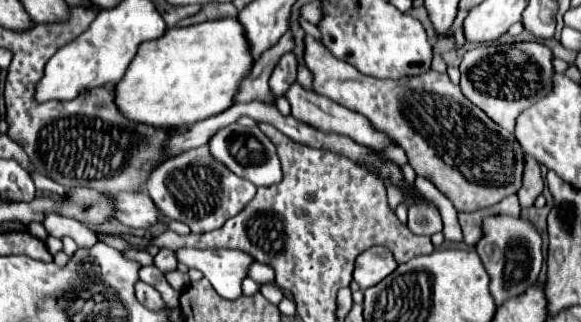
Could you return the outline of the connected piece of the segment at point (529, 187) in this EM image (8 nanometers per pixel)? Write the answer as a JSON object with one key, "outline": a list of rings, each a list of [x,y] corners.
{"outline":[[[524,154],[524,162],[526,162],[526,166],[524,166],[524,186],[520,188],[520,192],[516,192],[516,196],[520,200],[520,206],[532,206],[534,198],[542,192],[544,182],[542,182],[536,158]]]}

